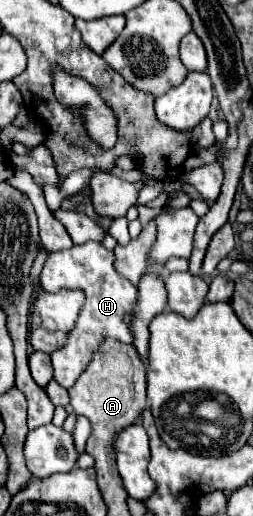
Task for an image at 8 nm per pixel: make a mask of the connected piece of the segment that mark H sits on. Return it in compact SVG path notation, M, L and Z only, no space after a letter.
M88 241L74 245L64 251L48 251L44 271L40 275L40 285L44 291L58 291L62 287L82 289L86 293L86 303L78 315L76 327L68 337L68 343L52 353L54 379L62 387L72 387L80 373L88 367L94 351L98 351L104 337L116 337L122 343L132 343L132 329L128 329L128 313L132 313L132 301L136 301L136 287L120 277L114 269L114 253L104 249L102 243Z

